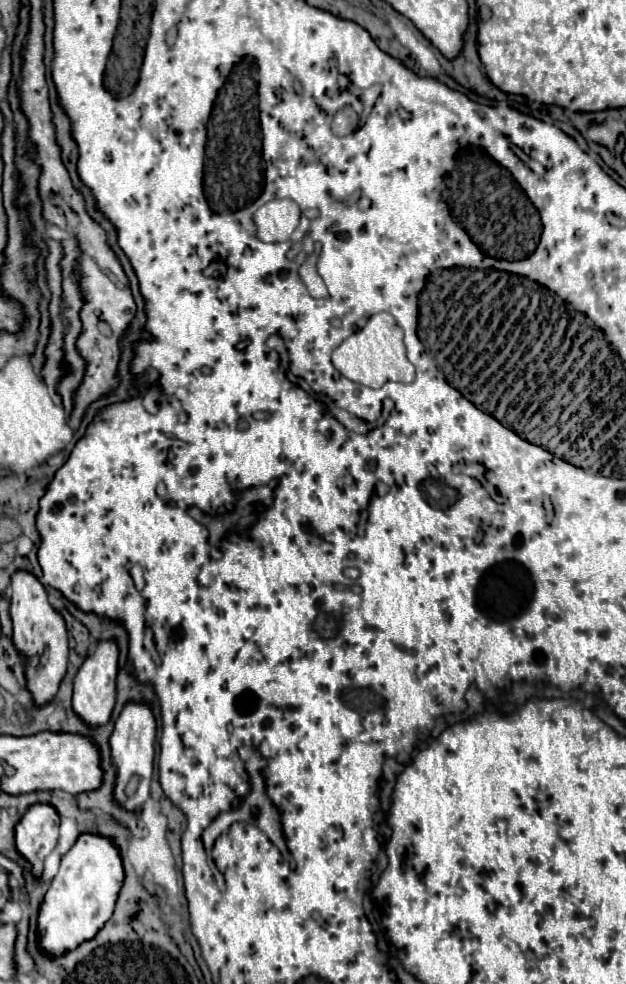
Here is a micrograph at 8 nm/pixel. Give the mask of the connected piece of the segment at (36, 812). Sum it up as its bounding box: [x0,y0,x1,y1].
[16,804,60,874]

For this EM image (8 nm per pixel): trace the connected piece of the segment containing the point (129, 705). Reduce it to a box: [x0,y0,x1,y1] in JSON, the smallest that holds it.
[110,702,156,810]

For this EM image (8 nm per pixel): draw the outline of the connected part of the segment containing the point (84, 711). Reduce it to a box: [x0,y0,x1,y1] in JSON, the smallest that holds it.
[74,640,118,726]

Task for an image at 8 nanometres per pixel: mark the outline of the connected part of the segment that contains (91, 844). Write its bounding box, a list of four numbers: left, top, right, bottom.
[38,834,124,956]

